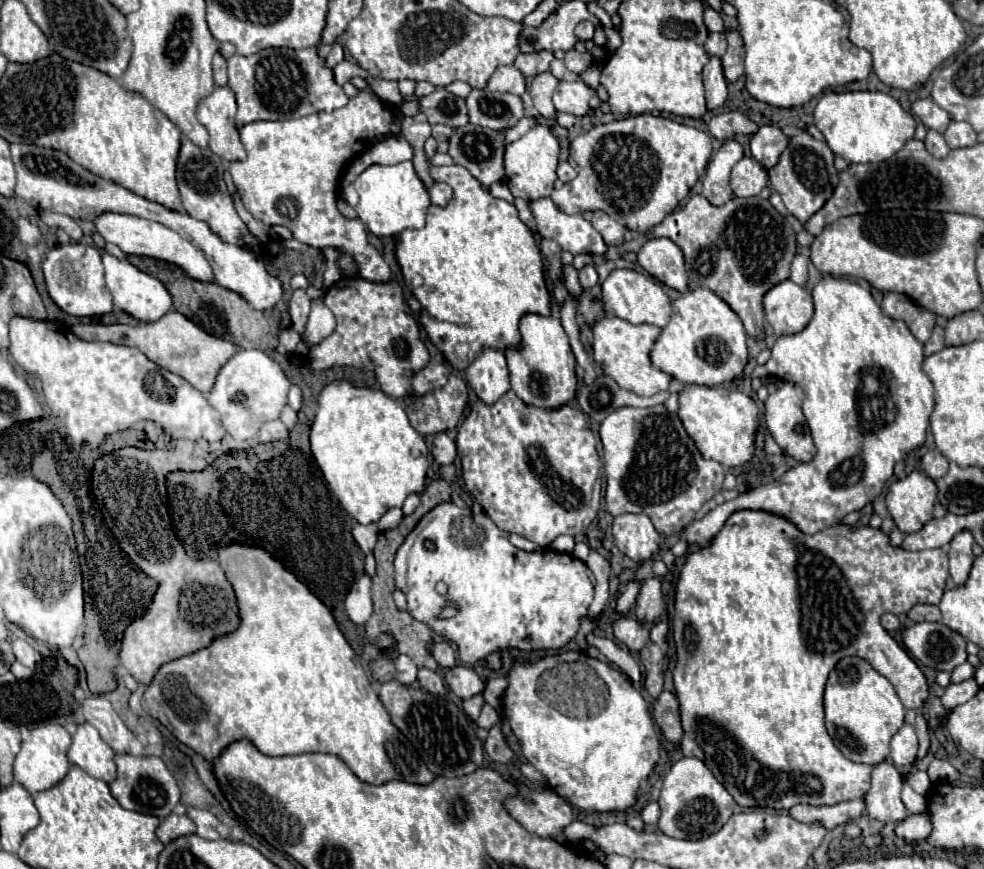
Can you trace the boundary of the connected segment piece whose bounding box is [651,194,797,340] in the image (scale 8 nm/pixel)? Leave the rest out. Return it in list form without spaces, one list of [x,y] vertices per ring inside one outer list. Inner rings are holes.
[[[693,196],[687,200],[685,206],[679,206],[669,214],[661,224],[657,224],[651,232],[651,236],[665,236],[671,238],[685,254],[685,268],[689,282],[695,286],[709,288],[715,292],[721,300],[729,304],[729,308],[741,318],[747,336],[755,340],[765,338],[765,316],[763,316],[763,296],[777,286],[777,282],[783,282],[789,278],[789,266],[797,254],[797,242],[795,232],[785,216],[781,216],[769,200],[763,200],[759,196],[753,198],[731,198],[723,206],[713,206],[707,202],[705,196]]]

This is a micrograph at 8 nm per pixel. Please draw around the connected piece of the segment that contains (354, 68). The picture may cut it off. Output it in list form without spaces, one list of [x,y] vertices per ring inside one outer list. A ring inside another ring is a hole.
[[[343,60],[339,62],[335,68],[333,68],[333,78],[339,86],[343,86],[345,82],[349,82],[353,76],[361,76],[361,78],[371,78],[371,74],[367,70],[363,70],[361,66],[357,66],[355,62],[349,62],[349,60]]]

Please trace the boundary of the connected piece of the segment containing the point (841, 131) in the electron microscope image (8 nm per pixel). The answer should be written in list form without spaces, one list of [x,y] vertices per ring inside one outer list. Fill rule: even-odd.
[[[827,92],[819,98],[813,116],[833,154],[849,164],[889,160],[915,134],[915,118],[883,92]]]

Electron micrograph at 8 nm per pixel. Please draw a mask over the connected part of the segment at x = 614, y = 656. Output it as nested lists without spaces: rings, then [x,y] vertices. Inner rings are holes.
[[[593,632],[587,635],[586,640],[590,646],[599,648],[613,664],[617,664],[617,666],[631,678],[633,684],[639,684],[639,682],[641,682],[641,670],[639,670],[639,664],[635,662],[635,658],[633,658],[627,650],[619,648],[615,642],[611,642],[611,640],[607,640],[607,638],[595,636]]]

